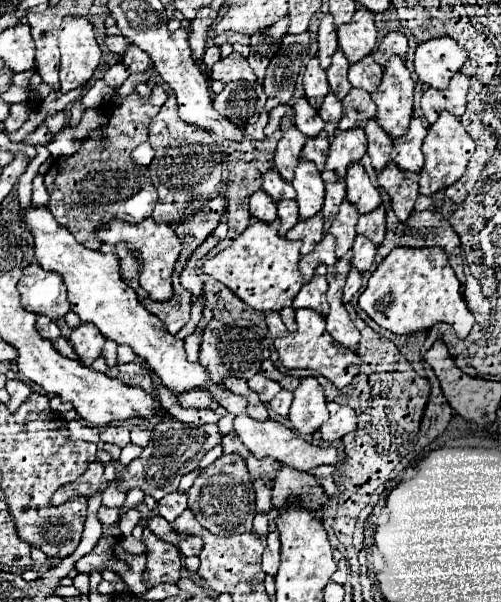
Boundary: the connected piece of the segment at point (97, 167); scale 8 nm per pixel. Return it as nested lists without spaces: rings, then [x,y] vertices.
[[[154,87],[148,99],[142,99],[138,91],[132,91],[110,115],[110,125],[106,125],[104,131],[104,149],[98,149],[100,137],[92,137],[76,155],[58,157],[44,175],[44,185],[50,193],[50,213],[62,227],[70,229],[84,247],[100,249],[102,243],[96,239],[96,231],[112,217],[140,223],[152,215],[158,195],[150,181],[148,167],[136,165],[132,161],[132,151],[148,141],[148,125],[166,99],[168,93],[162,87]]]

